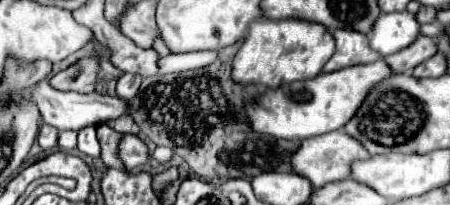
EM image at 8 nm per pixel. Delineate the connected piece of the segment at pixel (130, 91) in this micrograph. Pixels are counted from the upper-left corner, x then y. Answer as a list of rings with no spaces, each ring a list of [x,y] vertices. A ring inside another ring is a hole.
[[[124,73],[120,79],[118,79],[118,85],[116,85],[116,95],[120,99],[134,99],[138,89],[140,89],[140,83],[142,83],[142,75],[132,75],[132,73]]]

